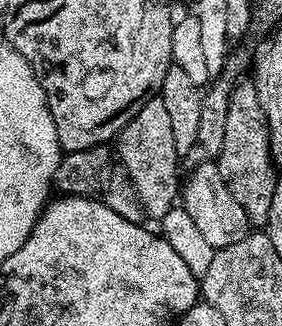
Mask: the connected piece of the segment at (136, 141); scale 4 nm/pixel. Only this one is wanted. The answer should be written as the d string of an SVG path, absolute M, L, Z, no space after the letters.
M151 95L149 100L143 102L132 122L128 122L128 126L124 126L124 130L118 133L117 144L116 160L122 163L119 164L121 171L128 174L143 213L149 219L151 216L154 222L161 221L162 216L175 208L180 200L180 179L178 180L180 153L172 139L172 122L161 95Z

